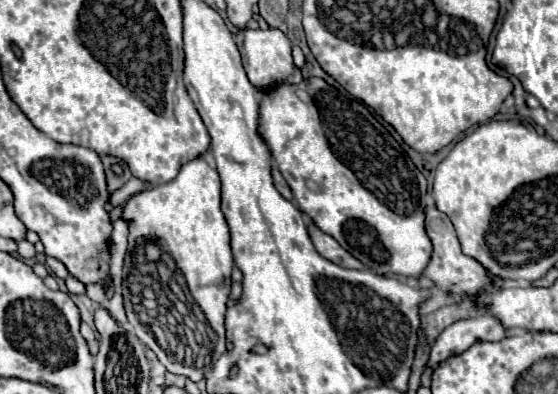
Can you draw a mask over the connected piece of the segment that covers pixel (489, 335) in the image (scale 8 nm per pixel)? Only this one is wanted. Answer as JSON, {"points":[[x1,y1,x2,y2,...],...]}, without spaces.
{"points":[[480,315,472,319,460,319,446,327,430,349,428,367,444,361,448,355,466,351,476,339,482,341,502,341,506,337,506,327,492,315]]}

